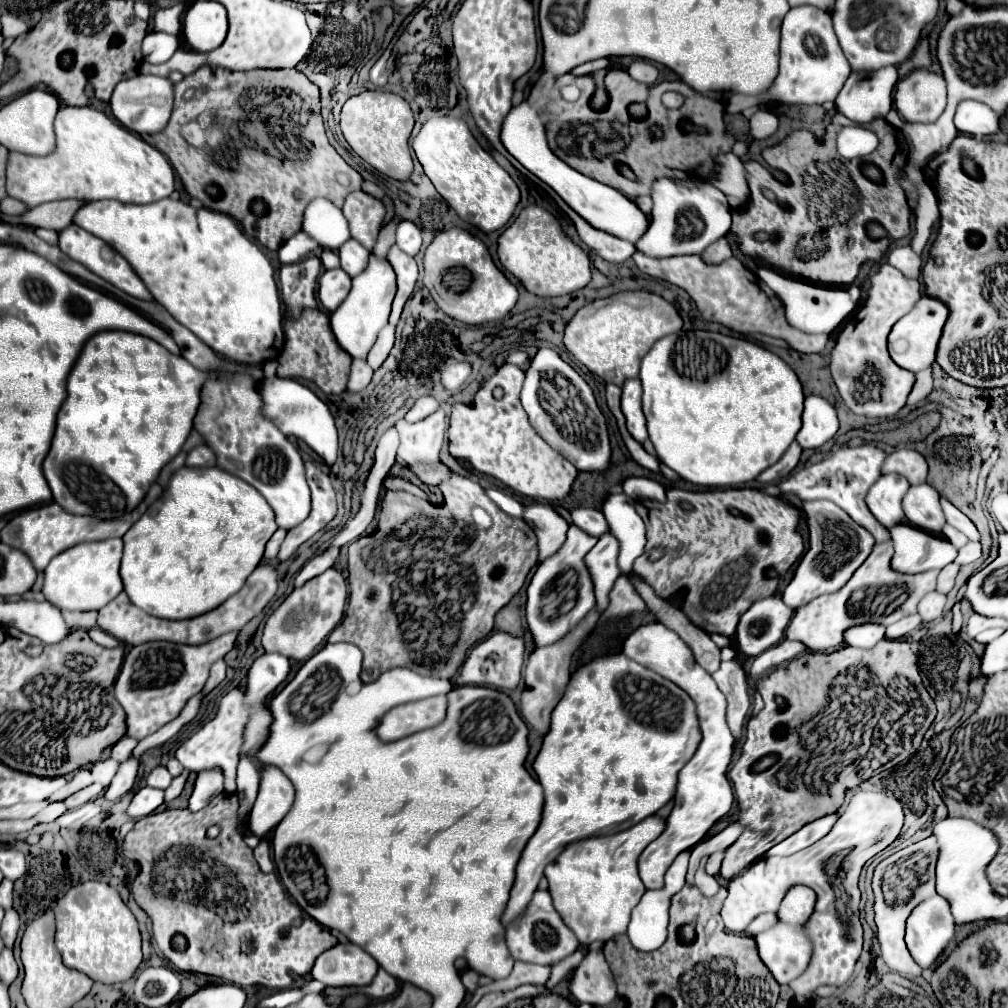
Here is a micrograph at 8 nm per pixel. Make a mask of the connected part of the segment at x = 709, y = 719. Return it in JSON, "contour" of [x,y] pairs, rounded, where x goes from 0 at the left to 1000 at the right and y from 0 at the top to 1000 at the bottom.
{"contour":[[[654,617],[634,621],[632,625],[628,625],[628,629],[624,629],[616,647],[622,653],[626,653],[626,655],[638,659],[640,663],[660,671],[662,675],[670,677],[674,683],[678,683],[686,690],[686,694],[689,696],[689,702],[691,702],[693,724],[697,728],[688,752],[676,762],[676,766],[672,770],[672,784],[668,790],[670,798],[662,812],[660,823],[656,825],[654,831],[650,831],[638,843],[638,847],[634,851],[634,869],[636,869],[640,881],[656,881],[658,869],[660,869],[662,861],[668,857],[668,853],[672,851],[672,847],[676,847],[678,843],[684,843],[686,839],[695,835],[695,831],[701,827],[701,823],[715,810],[719,810],[727,798],[727,782],[719,768],[721,768],[721,760],[723,760],[723,754],[727,748],[729,732],[719,716],[717,687],[711,683],[705,669],[699,663],[691,661],[691,657],[688,653],[688,645],[682,641],[682,637],[670,625],[666,625]]]}

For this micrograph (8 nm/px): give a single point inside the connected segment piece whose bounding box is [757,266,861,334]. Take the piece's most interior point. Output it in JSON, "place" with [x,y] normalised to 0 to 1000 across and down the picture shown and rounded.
{"place":[810,307]}

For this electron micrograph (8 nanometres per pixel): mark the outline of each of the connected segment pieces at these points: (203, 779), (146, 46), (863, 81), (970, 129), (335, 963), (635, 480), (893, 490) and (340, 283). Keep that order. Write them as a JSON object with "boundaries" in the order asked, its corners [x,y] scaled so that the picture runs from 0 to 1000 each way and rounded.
{"boundaries":[[[[207,764],[207,766],[199,766],[193,774],[193,782],[191,788],[188,792],[188,804],[195,806],[199,802],[203,802],[211,790],[219,788],[221,780],[221,772],[217,764]]],[[[148,32],[142,38],[140,51],[144,62],[162,63],[178,48],[178,38],[166,32]]],[[[886,65],[862,73],[844,73],[828,99],[830,109],[848,123],[878,117],[886,105],[890,79],[890,67]]],[[[955,99],[949,105],[947,117],[945,117],[947,125],[951,131],[957,133],[987,133],[989,125],[991,125],[991,113],[987,109],[983,109],[979,103],[969,101],[969,99]]],[[[336,935],[314,950],[309,968],[322,974],[324,978],[362,978],[370,972],[374,960],[376,956],[360,940],[354,940],[350,935]]],[[[624,472],[616,478],[616,486],[618,490],[632,496],[652,496],[652,498],[660,498],[660,484],[646,476],[646,474],[638,474],[638,472]]],[[[876,470],[860,490],[860,502],[866,512],[878,522],[884,524],[896,518],[898,510],[894,506],[894,496],[902,486],[902,478],[898,472],[892,470]]],[[[338,266],[322,268],[316,276],[316,298],[324,310],[334,308],[334,304],[340,300],[340,296],[348,288],[348,274],[340,270]]]]}

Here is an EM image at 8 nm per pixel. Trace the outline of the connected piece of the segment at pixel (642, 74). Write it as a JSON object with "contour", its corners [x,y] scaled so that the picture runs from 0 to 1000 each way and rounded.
{"contour":[[[628,60],[622,67],[622,71],[626,73],[628,79],[632,81],[640,81],[640,83],[648,83],[652,79],[652,67],[642,62],[642,60]]]}

